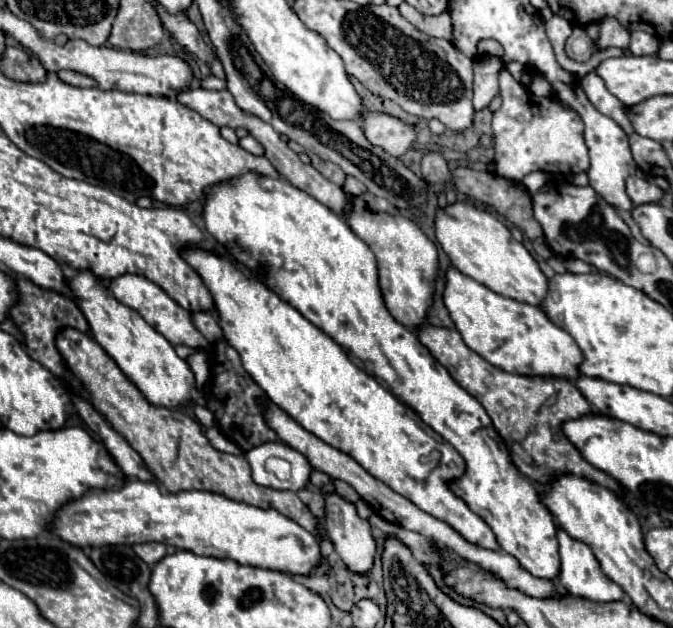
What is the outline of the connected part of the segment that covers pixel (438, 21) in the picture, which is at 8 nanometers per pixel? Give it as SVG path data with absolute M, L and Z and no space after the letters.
M409 3L399 5L399 11L401 11L401 15L409 23L413 23L425 35L439 37L439 39L447 39L451 43L455 41L453 39L453 25L451 25L451 17L449 17L448 11L445 11L443 15L437 15L437 17L427 17L427 15L421 15L419 11L415 11L415 7L411 7Z

